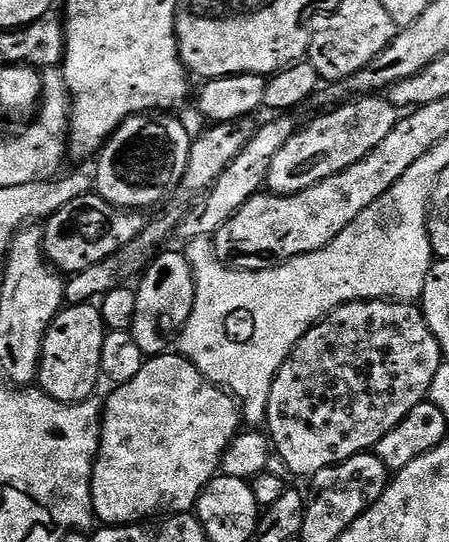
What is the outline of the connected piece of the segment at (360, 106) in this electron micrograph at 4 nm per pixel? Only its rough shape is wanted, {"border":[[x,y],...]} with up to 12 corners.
{"border":[[370,94],[323,111],[272,158],[279,196],[360,162],[399,109]]}

